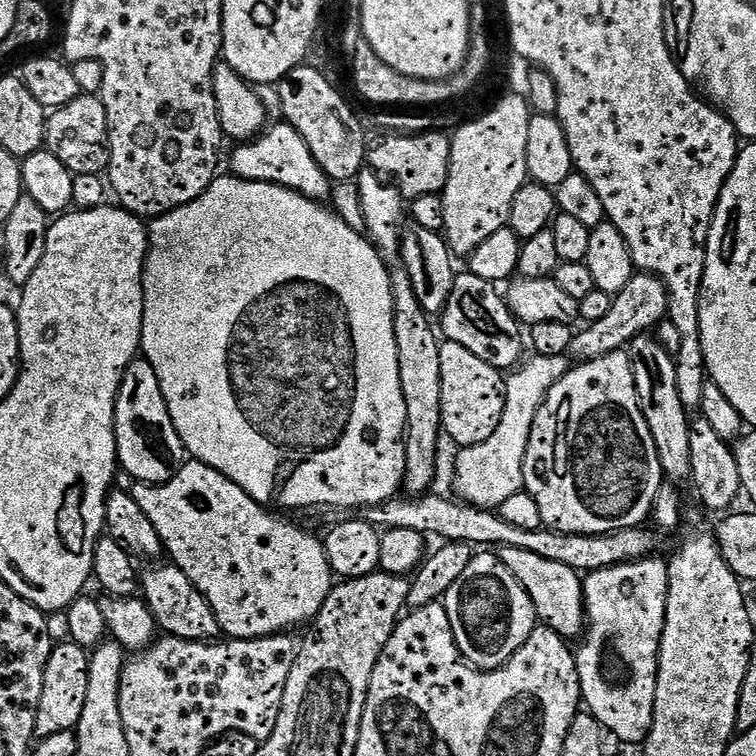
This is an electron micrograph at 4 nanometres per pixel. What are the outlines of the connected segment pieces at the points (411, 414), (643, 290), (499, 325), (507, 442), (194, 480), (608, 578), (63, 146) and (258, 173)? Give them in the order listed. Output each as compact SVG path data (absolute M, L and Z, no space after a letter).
M365 166L354 181L360 191L360 212L368 227L367 239L380 253L388 268L392 283L394 302L394 338L398 346L398 378L402 382L402 398L408 411L408 427L404 434L406 466L404 467L403 491L409 497L419 498L429 491L436 480L436 459L440 456L442 441L442 354L441 337L434 327L433 317L418 302L412 279L406 266L400 260L401 229L395 227L406 220L406 201L396 185L385 180Z
M637 274L630 278L630 282L626 282L626 290L619 292L613 299L610 306L610 314L606 314L606 318L602 318L598 322L581 327L581 332L577 331L572 338L570 356L573 361L583 362L586 360L597 360L611 352L619 352L627 349L632 343L635 336L645 333L647 330L653 329L659 325L668 314L668 291L664 288L664 283L657 276L649 276L647 274Z
M464 270L461 276L459 273L452 281L450 298L438 317L438 328L444 340L466 346L470 354L478 354L478 358L488 360L495 368L512 370L521 363L520 351L524 344L526 348L526 340L520 337L521 325L508 307L507 299L496 288L499 287L493 281L478 278L471 270Z
M536 354L532 358L529 364L523 363L507 377L504 386L504 413L502 422L498 422L498 430L494 430L486 442L457 451L456 492L461 496L461 501L477 510L499 509L506 498L514 498L514 494L523 489L524 459L536 411L542 406L550 389L568 373L570 367L567 355L544 357Z
M199 462L185 463L182 470L178 470L178 474L174 474L174 478L170 478L170 482L161 484L141 484L137 483L131 489L132 497L138 502L138 506L142 506L142 510L146 510L146 518L150 518L150 522L154 522L154 530L158 530L160 540L164 544L164 552L169 556L171 563L181 568L186 574L186 578L190 578L190 582L194 582L194 586L206 598L206 602L214 610L216 621L220 623L221 633L225 637L235 638L237 640L259 640L261 636L279 636L287 633L288 628L292 628L295 624L304 624L315 621L316 615L322 610L322 606L326 602L326 598L330 595L334 587L334 573L328 555L324 549L323 539L312 532L307 532L304 528L299 528L296 524L291 524L288 520L283 520L280 516L275 516L265 505L259 504L257 500L250 494L246 494L246 490L242 490L242 486L235 484L230 478L226 478L218 470L214 470L209 464Z
M656 559L634 560L629 564L589 572L583 577L586 631L579 641L580 649L577 647L574 652L580 675L580 695L587 711L600 723L605 733L613 732L622 743L636 746L643 745L647 740L652 725L660 643L666 622L668 566L663 559Z
M81 94L74 102L55 109L46 120L46 148L73 174L101 175L112 163L112 151L108 145L106 106L99 95Z
M287 122L279 123L273 123L256 139L241 143L237 147L240 149L232 156L231 171L242 180L280 184L283 188L309 196L311 200L327 201L327 196L334 188L333 181L329 180L322 166L318 166L314 154L310 154L310 146L306 146L302 134L298 134L298 130L294 130Z

